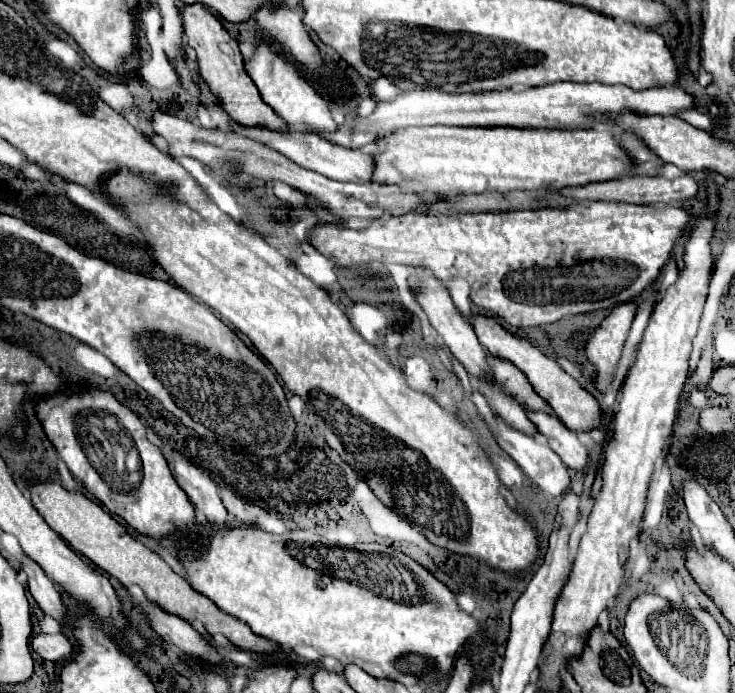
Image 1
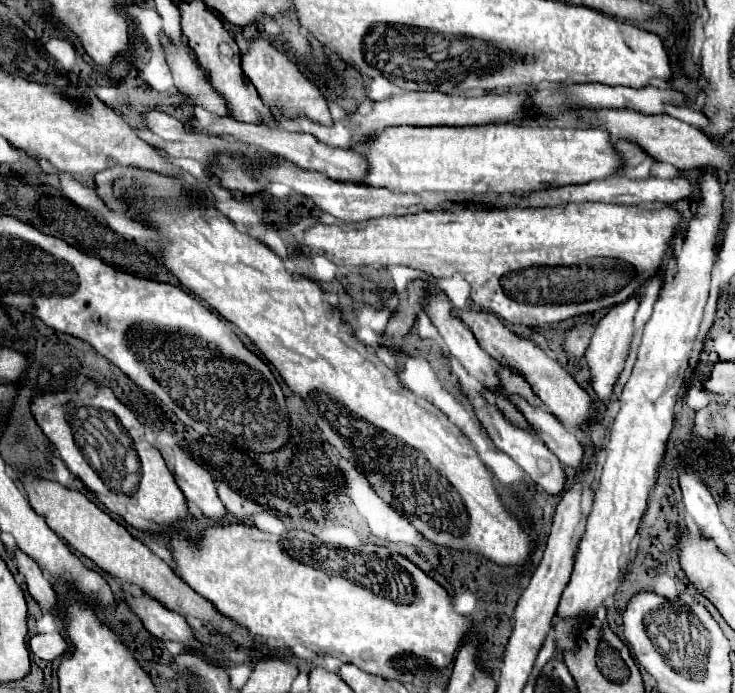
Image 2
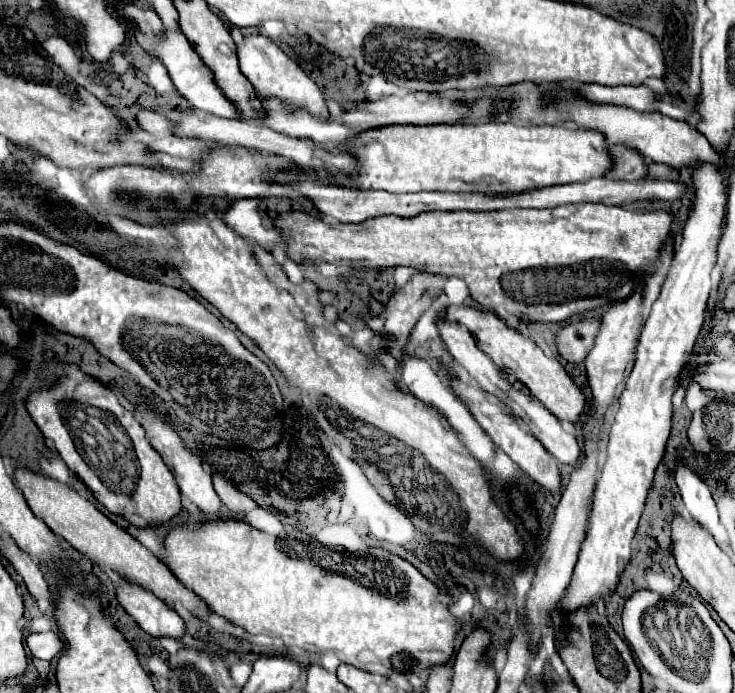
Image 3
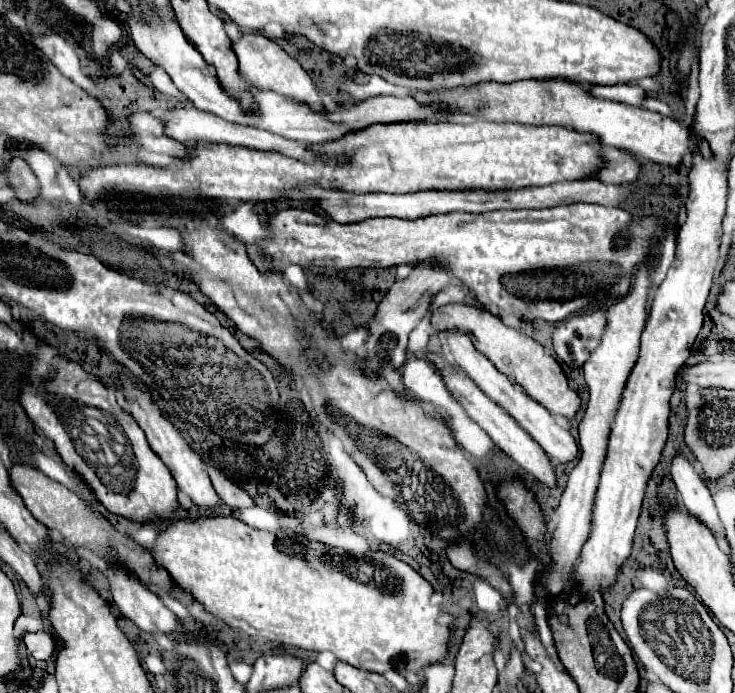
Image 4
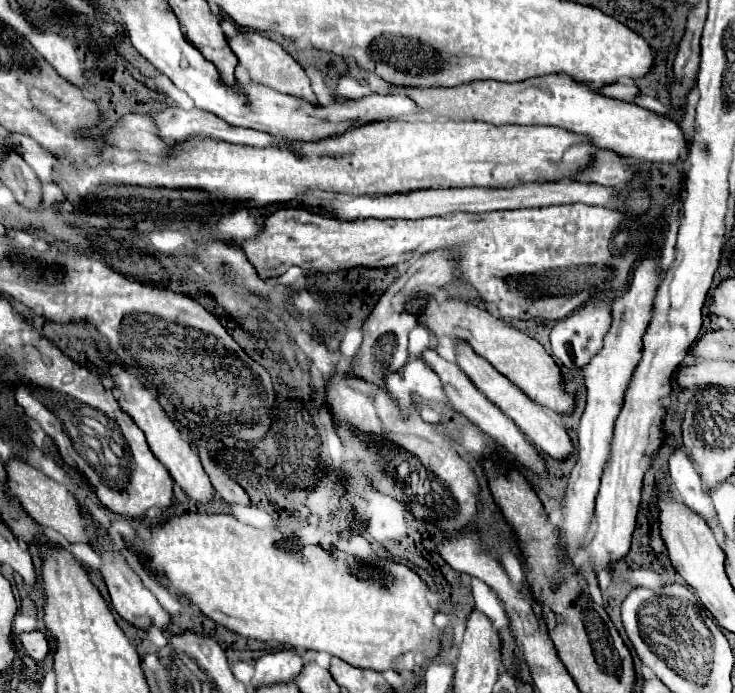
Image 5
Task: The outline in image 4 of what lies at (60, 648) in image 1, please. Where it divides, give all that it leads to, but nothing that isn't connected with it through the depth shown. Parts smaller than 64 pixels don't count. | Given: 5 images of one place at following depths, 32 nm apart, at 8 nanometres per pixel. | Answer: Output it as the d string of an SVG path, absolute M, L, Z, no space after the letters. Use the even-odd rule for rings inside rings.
M32 632L32 634L24 634L22 642L28 650L28 654L36 660L48 660L54 650L56 650L56 640L50 632Z

